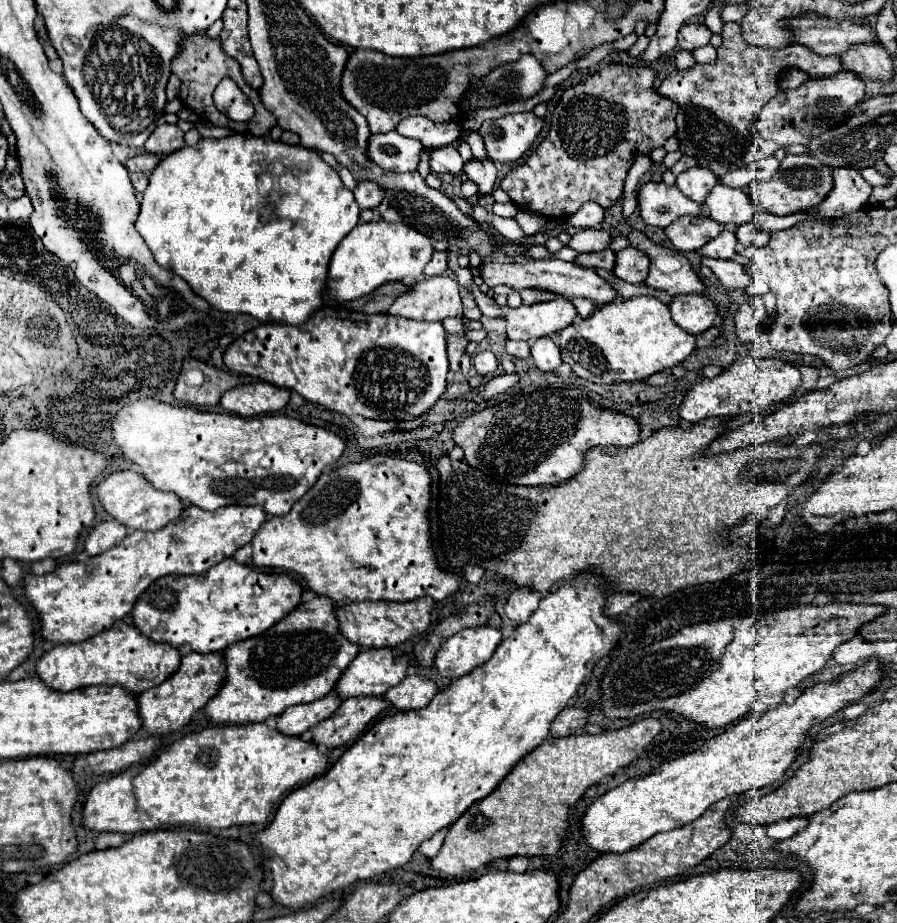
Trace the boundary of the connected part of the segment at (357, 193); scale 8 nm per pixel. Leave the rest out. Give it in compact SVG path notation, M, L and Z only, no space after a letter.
M358 182L356 190L354 190L354 198L362 210L376 208L382 202L382 196L384 196L384 192L374 182Z

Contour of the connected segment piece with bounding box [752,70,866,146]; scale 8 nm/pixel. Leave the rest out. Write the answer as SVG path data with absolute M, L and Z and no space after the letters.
M838 72L832 78L812 78L796 90L778 92L756 116L752 134L772 140L780 146L788 144L808 144L812 136L822 134L828 128L834 128L848 108L860 104L866 96L866 86L854 72Z

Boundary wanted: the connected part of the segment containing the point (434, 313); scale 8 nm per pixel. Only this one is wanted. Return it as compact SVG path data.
M442 274L426 278L412 286L412 290L400 296L388 310L392 316L404 316L406 320L442 322L444 318L460 318L460 286L454 278Z

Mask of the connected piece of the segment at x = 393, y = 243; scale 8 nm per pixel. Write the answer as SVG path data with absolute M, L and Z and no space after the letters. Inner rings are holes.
M384 220L358 224L332 254L322 298L350 302L374 292L388 282L414 282L422 276L432 252L434 248L430 240L406 224L388 224Z

